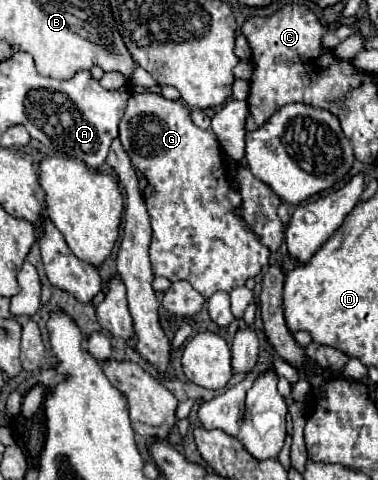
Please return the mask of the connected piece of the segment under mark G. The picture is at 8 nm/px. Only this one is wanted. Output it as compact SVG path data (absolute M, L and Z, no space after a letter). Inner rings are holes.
M155 91L131 93L119 123L119 139L133 167L139 169L153 187L153 195L147 199L147 211L153 227L149 257L155 275L167 277L169 281L187 279L209 299L215 291L231 291L233 287L245 285L249 277L255 277L263 265L267 265L269 249L263 247L255 233L233 213L233 209L241 205L241 195L231 187L229 169L215 133L211 129L199 129L183 103L169 101Z

